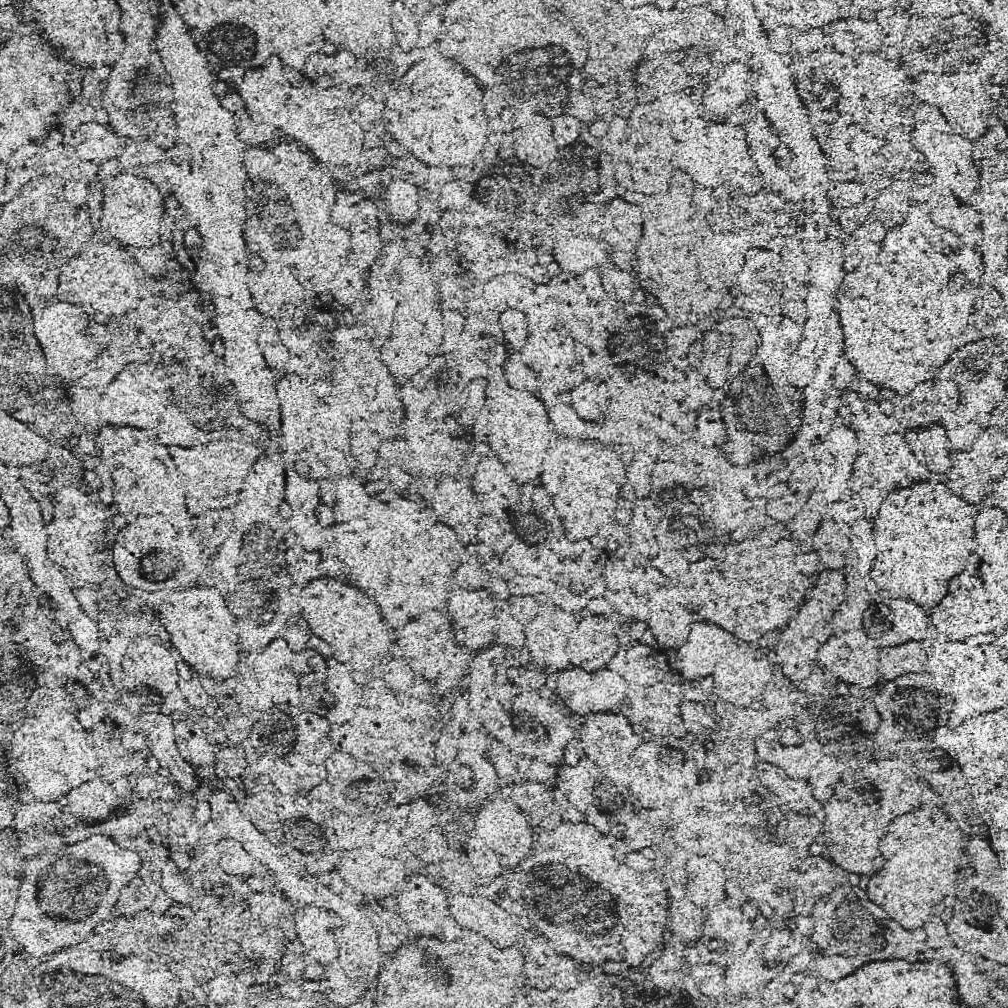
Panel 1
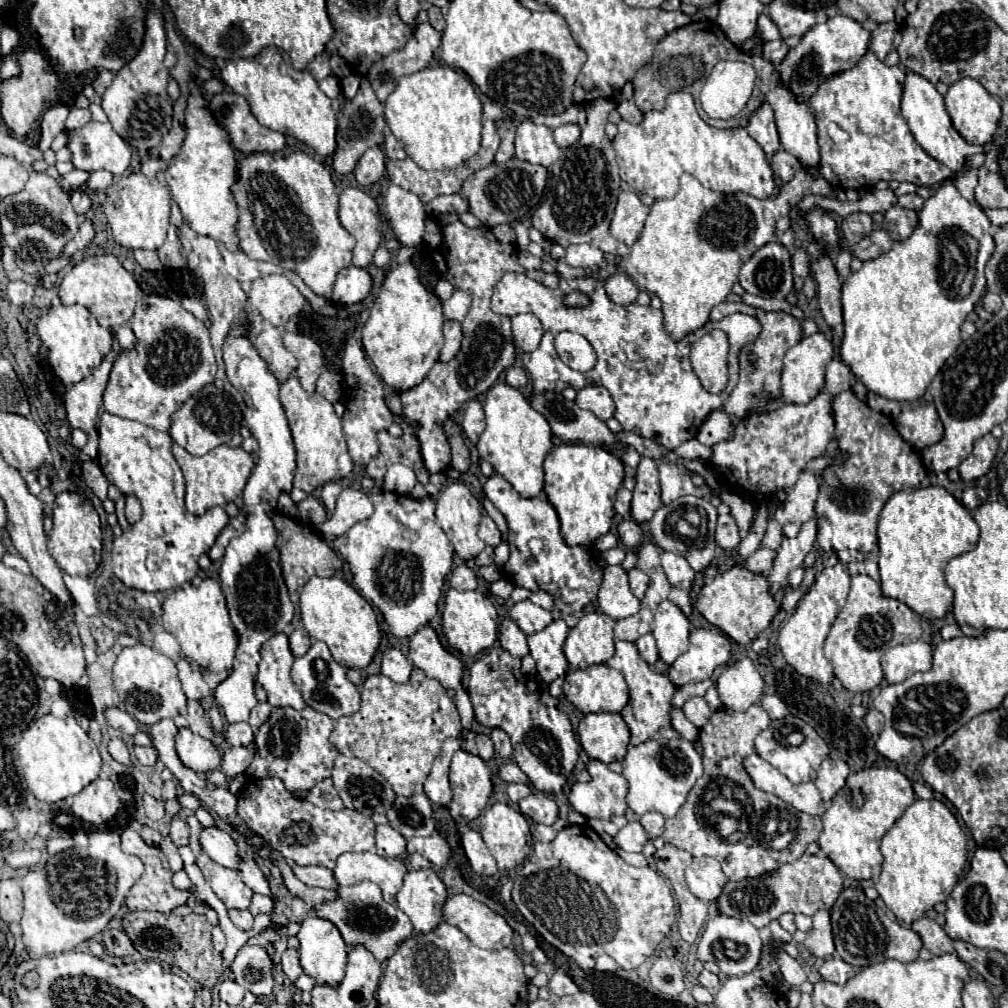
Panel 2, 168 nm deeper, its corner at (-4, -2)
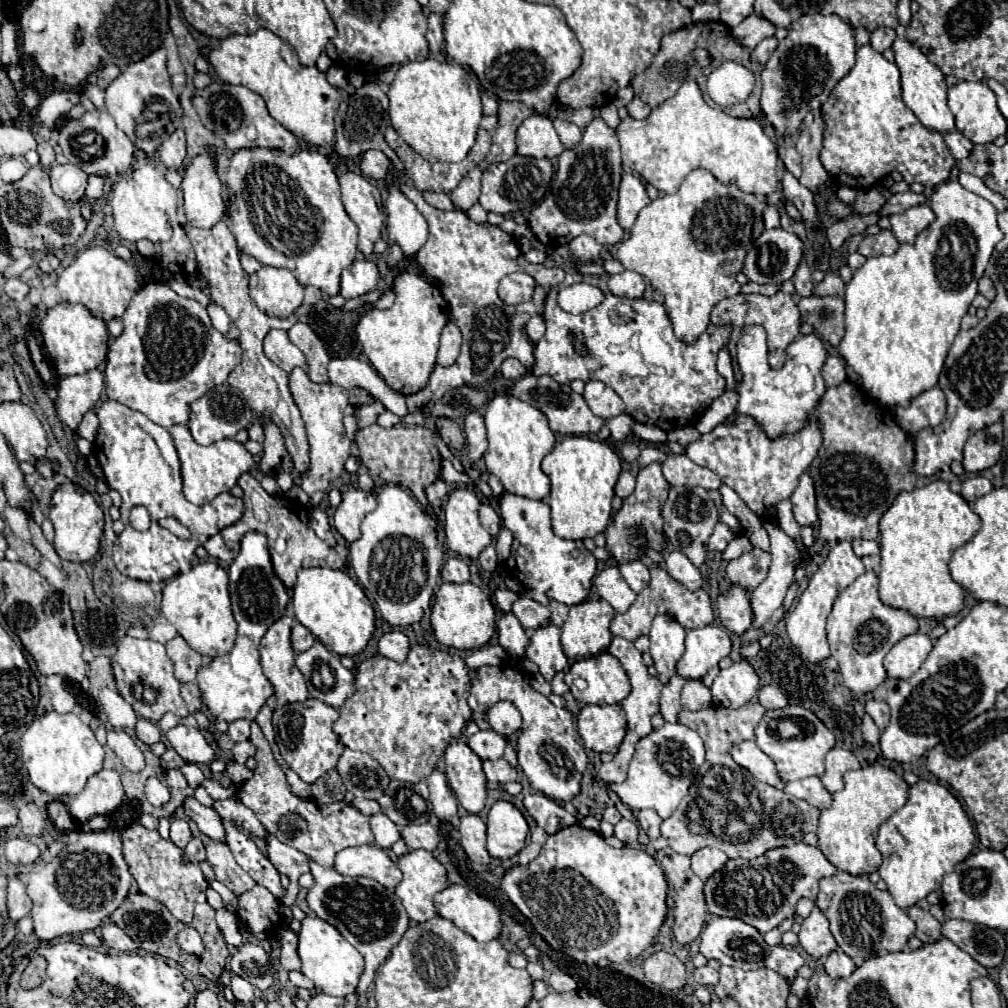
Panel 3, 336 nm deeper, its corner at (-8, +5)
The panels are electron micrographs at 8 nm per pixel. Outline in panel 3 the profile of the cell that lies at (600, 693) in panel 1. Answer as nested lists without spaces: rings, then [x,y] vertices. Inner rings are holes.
[[[609,652],[575,662],[565,674],[565,684],[581,704],[619,704],[631,692],[621,662]]]

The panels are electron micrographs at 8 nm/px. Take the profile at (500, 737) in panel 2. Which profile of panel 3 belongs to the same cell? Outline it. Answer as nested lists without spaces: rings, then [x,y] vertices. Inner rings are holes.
[[[497,702],[487,712],[487,722],[501,736],[511,736],[521,728],[521,714],[511,702]]]

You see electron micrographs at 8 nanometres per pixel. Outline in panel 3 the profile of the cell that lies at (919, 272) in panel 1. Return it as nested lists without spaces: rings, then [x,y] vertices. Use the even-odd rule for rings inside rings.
[[[947,180],[943,184],[939,184],[931,196],[931,210],[935,212],[935,220],[917,236],[915,244],[901,244],[899,250],[893,256],[871,256],[867,258],[867,262],[853,274],[851,282],[845,288],[845,336],[839,344],[839,352],[845,358],[845,362],[861,376],[863,388],[873,396],[873,400],[887,404],[887,406],[907,406],[911,398],[919,396],[921,392],[933,388],[937,384],[937,378],[941,374],[945,356],[959,332],[959,324],[961,318],[967,314],[967,308],[971,306],[975,294],[977,294],[977,284],[987,268],[987,262],[991,258],[991,252],[995,248],[995,244],[1003,238],[1003,232],[997,226],[997,210],[981,196],[965,190],[957,180]]]

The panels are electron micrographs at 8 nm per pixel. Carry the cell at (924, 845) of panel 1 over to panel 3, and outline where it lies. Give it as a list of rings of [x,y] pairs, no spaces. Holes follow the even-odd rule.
[[[919,780],[909,788],[907,804],[897,810],[877,834],[877,848],[883,854],[879,874],[899,908],[911,908],[929,892],[941,888],[945,872],[965,860],[975,846],[973,826],[959,800],[939,782]]]

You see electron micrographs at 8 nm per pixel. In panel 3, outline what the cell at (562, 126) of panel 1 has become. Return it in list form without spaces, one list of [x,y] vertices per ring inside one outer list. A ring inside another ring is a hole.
[[[555,118],[553,124],[555,124],[557,134],[559,134],[559,138],[561,138],[565,148],[573,148],[573,146],[577,146],[581,142],[581,128],[577,128],[573,122]]]

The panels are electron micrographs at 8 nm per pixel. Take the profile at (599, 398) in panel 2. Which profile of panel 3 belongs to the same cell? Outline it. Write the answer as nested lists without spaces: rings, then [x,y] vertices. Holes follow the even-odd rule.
[[[591,380],[585,384],[583,398],[587,406],[593,410],[593,414],[603,420],[613,418],[625,410],[623,400],[617,396],[617,392],[613,392],[613,388],[609,388],[599,380]]]

